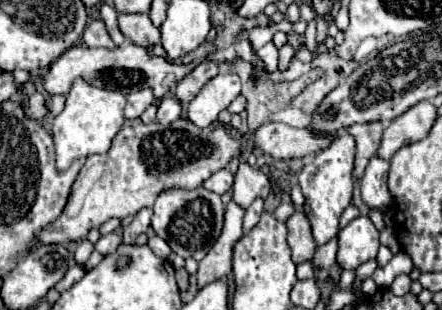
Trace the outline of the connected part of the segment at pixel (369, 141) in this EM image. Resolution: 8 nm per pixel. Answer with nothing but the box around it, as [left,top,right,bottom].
[347,122,383,178]

